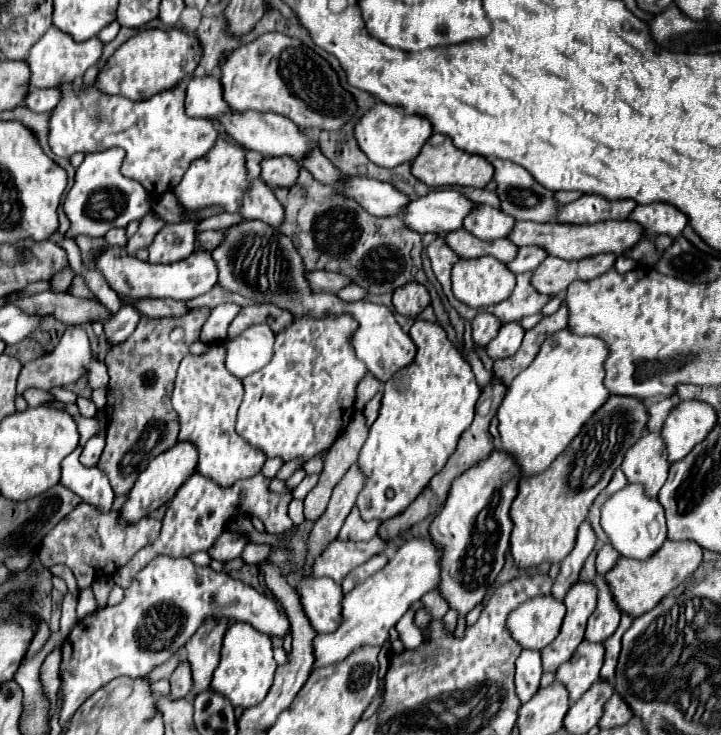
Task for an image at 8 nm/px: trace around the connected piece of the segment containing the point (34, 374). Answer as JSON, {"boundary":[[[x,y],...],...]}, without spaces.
{"boundary":[[[68,327],[62,335],[58,347],[54,351],[46,353],[42,359],[36,359],[32,363],[26,363],[18,377],[18,393],[22,393],[26,387],[38,387],[38,389],[52,389],[52,387],[64,387],[70,383],[76,383],[84,373],[88,373],[88,387],[90,389],[104,389],[108,383],[108,369],[106,365],[96,359],[92,345],[84,333],[82,327]]]}

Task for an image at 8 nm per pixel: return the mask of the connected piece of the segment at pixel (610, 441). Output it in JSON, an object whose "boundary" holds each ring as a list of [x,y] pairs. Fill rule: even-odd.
{"boundary":[[[610,395],[546,471],[530,479],[520,479],[518,495],[510,507],[510,519],[514,523],[510,551],[518,569],[536,567],[544,561],[556,563],[572,551],[576,531],[588,517],[592,501],[606,489],[614,471],[620,467],[626,449],[640,439],[646,423],[648,415],[642,401]]]}

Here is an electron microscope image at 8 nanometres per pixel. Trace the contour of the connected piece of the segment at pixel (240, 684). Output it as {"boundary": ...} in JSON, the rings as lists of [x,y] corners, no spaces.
{"boundary":[[[236,621],[228,627],[224,635],[222,657],[220,657],[220,665],[214,671],[212,689],[228,697],[234,707],[246,709],[246,707],[252,707],[254,703],[260,703],[266,697],[268,689],[272,687],[276,669],[278,669],[278,663],[274,661],[274,655],[272,655],[270,635],[260,633],[250,623]]]}

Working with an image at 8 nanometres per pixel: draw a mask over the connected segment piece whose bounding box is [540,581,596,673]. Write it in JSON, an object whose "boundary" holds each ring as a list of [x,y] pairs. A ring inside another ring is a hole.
{"boundary":[[[576,583],[564,597],[566,617],[560,635],[546,649],[540,651],[542,667],[546,673],[554,673],[584,639],[586,621],[596,607],[596,587],[592,583]]]}

